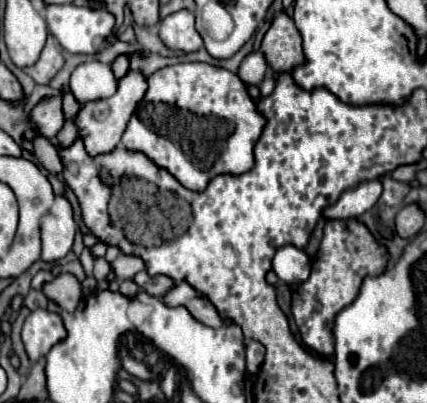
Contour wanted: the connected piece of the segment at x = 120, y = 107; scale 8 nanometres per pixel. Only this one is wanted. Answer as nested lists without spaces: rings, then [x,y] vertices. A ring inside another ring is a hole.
[[[130,71],[124,79],[118,81],[118,91],[112,97],[84,103],[84,107],[76,115],[74,123],[78,127],[78,133],[82,135],[82,143],[88,151],[88,155],[102,155],[102,153],[110,153],[116,149],[116,145],[120,143],[120,137],[130,121],[130,115],[134,113],[136,105],[140,103],[140,99],[146,93],[146,87],[148,87],[146,77],[140,71]]]

